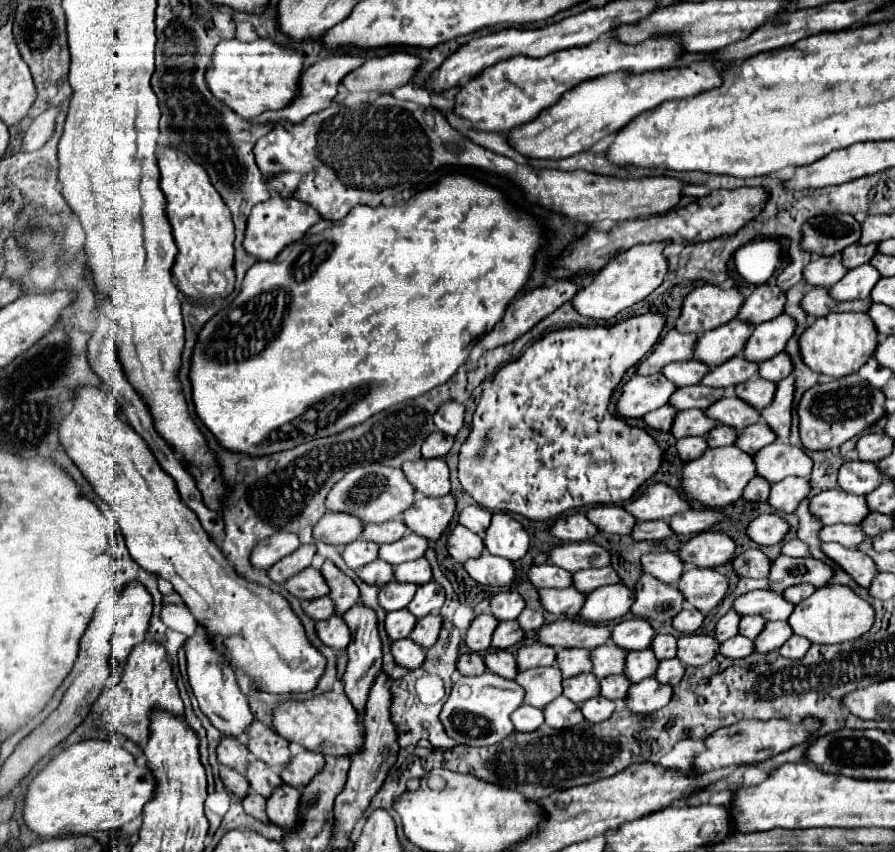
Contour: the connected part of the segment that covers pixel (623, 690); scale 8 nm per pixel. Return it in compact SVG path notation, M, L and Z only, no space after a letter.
M623 674L607 676L607 678L601 680L601 694L609 700L619 700L619 698L627 696L629 686L631 686L631 682Z

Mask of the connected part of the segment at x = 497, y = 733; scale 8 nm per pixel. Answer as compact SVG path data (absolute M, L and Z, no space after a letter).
M483 672L479 676L461 676L451 690L451 696L447 698L443 710L441 710L441 722L445 726L447 736L453 740L467 744L467 746L491 746L501 742L513 732L511 714L523 704L523 688L515 680L507 680L501 676L495 676L493 672Z

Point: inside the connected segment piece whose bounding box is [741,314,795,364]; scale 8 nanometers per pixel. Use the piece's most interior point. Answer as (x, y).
(767, 339)

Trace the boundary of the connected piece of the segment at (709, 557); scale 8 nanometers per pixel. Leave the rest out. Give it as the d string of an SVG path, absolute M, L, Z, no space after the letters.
M701 532L689 538L677 550L677 556L685 564L693 564L699 568L717 568L725 564L735 554L735 542L727 534L719 532Z

